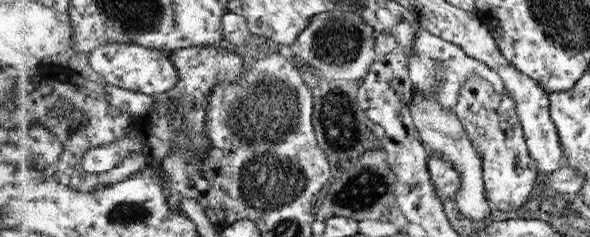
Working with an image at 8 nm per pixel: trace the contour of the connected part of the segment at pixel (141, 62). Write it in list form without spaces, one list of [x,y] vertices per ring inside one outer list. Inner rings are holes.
[[[109,43],[89,56],[92,68],[111,84],[150,96],[159,96],[177,88],[181,80],[179,69],[168,51],[137,44]]]

